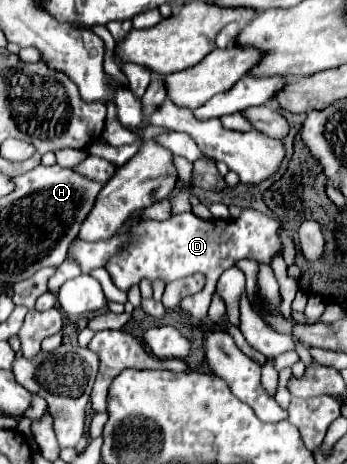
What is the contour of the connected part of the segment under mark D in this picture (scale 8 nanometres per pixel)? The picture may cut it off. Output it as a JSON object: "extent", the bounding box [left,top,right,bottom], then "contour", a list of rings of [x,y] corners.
{"extent":[105,208,283,322],"contour":[[[243,208],[241,216],[235,220],[201,220],[193,212],[175,214],[171,220],[165,222],[137,218],[129,228],[133,242],[111,256],[105,264],[105,270],[109,272],[113,284],[123,292],[129,292],[131,286],[139,286],[141,280],[163,280],[167,284],[195,272],[205,274],[205,288],[193,296],[185,296],[179,304],[185,314],[201,322],[207,318],[207,308],[211,304],[215,284],[227,268],[235,266],[235,262],[243,258],[255,260],[257,264],[271,264],[275,254],[283,250],[279,228],[281,224],[275,218],[265,216],[263,212],[253,208]]]}

